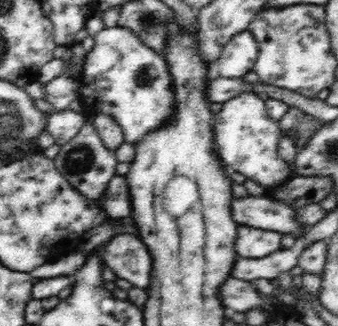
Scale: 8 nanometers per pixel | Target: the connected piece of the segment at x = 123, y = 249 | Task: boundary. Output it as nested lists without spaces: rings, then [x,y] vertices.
[[[117,234],[105,245],[103,257],[117,278],[130,282],[136,288],[150,288],[152,257],[140,237]]]

